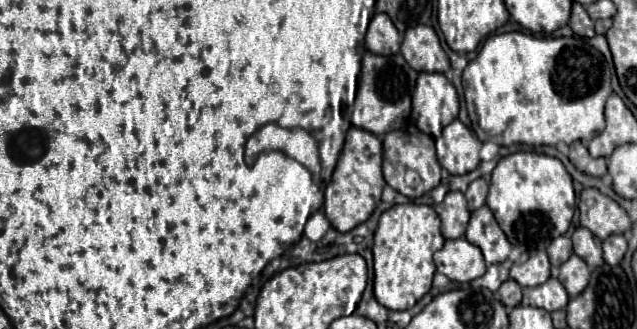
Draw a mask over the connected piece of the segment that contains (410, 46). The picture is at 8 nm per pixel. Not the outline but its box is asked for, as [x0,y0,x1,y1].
[401,25,451,73]

